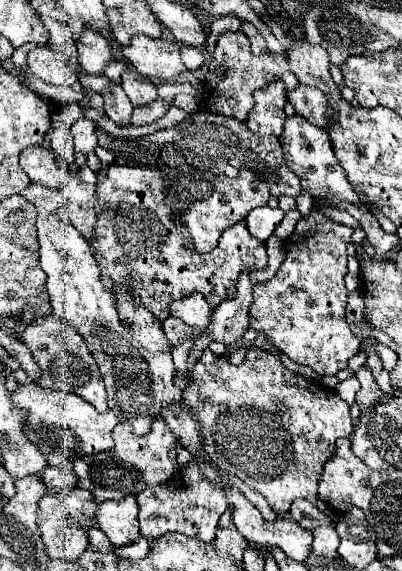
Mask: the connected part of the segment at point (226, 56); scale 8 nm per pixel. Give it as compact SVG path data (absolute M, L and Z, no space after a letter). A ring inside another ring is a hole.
M238 30L238 32L226 32L218 38L216 46L214 46L214 62L218 62L218 66L222 66L224 74L222 78L214 78L214 74L210 72L210 66L200 66L194 72L186 72L180 74L178 78L172 78L170 84L184 84L194 80L198 86L202 86L202 104L208 106L210 110L224 114L224 116L232 116L238 120L244 120L250 112L250 108L254 106L254 98L252 92L258 88L266 88L270 82L274 80L282 80L286 84L286 92L290 92L292 88L296 88L299 82L295 74L290 70L287 58L278 56L278 54L268 54L268 56L254 56L250 52L250 42L248 38Z

